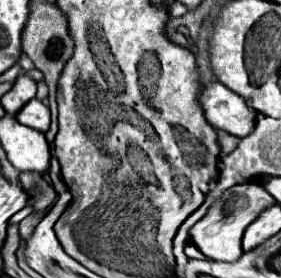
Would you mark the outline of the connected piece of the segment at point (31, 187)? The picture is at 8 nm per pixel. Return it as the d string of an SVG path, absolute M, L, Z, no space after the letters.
M23 171L19 179L23 191L27 191L29 195L29 205L33 207L33 213L41 213L55 203L57 193L43 175L39 175L37 171Z

